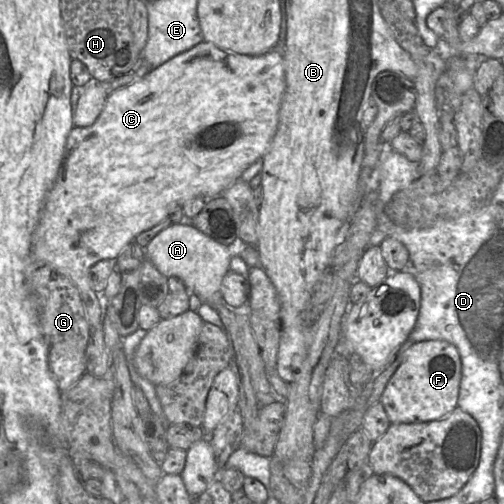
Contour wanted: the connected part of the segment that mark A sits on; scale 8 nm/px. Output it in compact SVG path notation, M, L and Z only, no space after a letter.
M171 224L159 232L144 247L145 257L166 278L180 278L191 295L202 303L209 300L223 300L220 287L223 277L229 270L231 256L226 246L216 242L191 225Z

